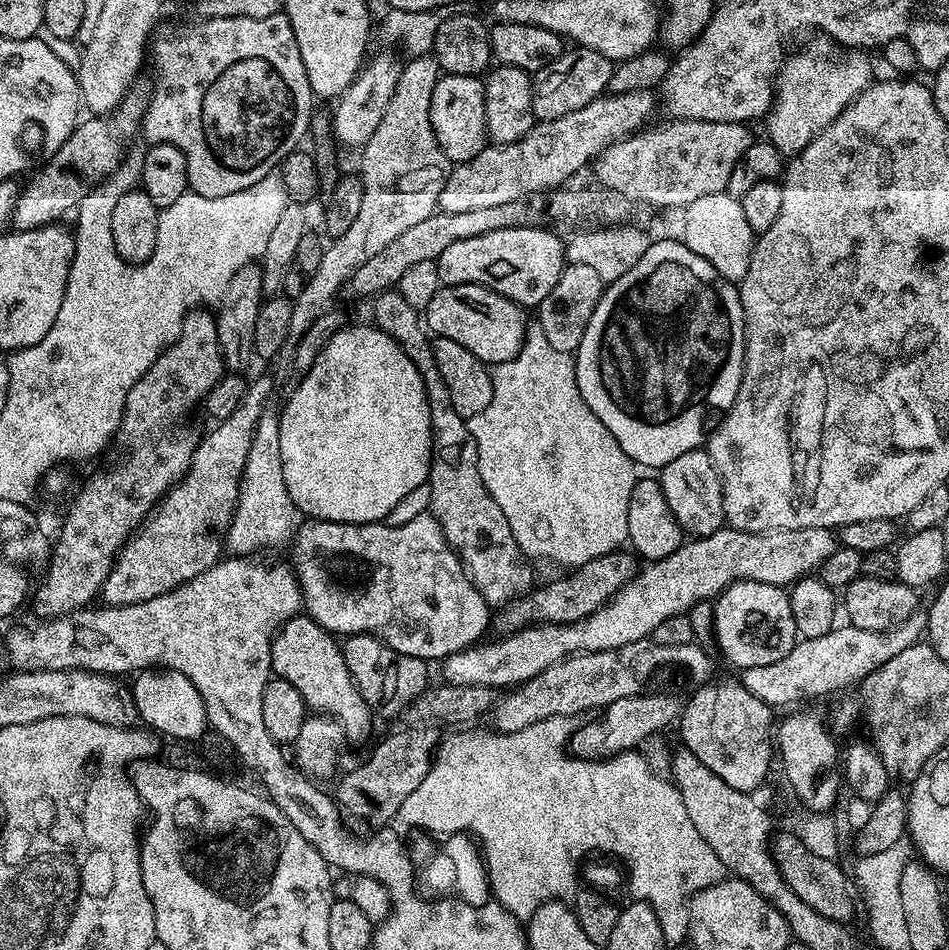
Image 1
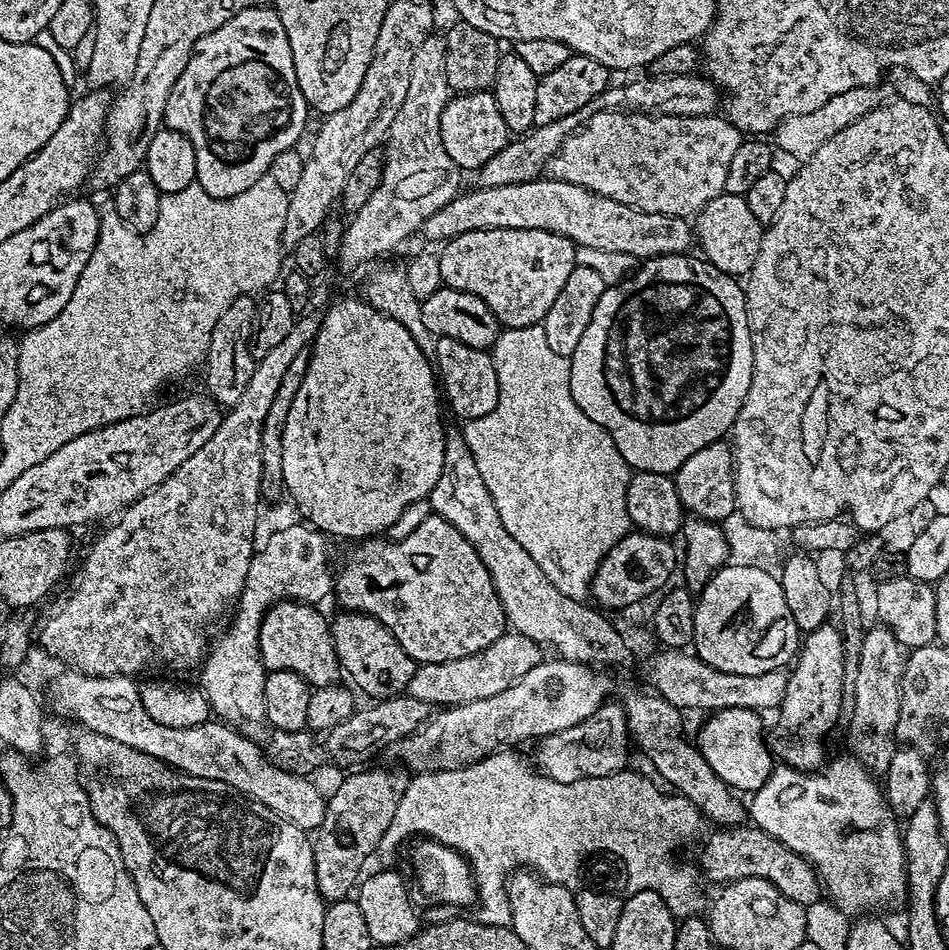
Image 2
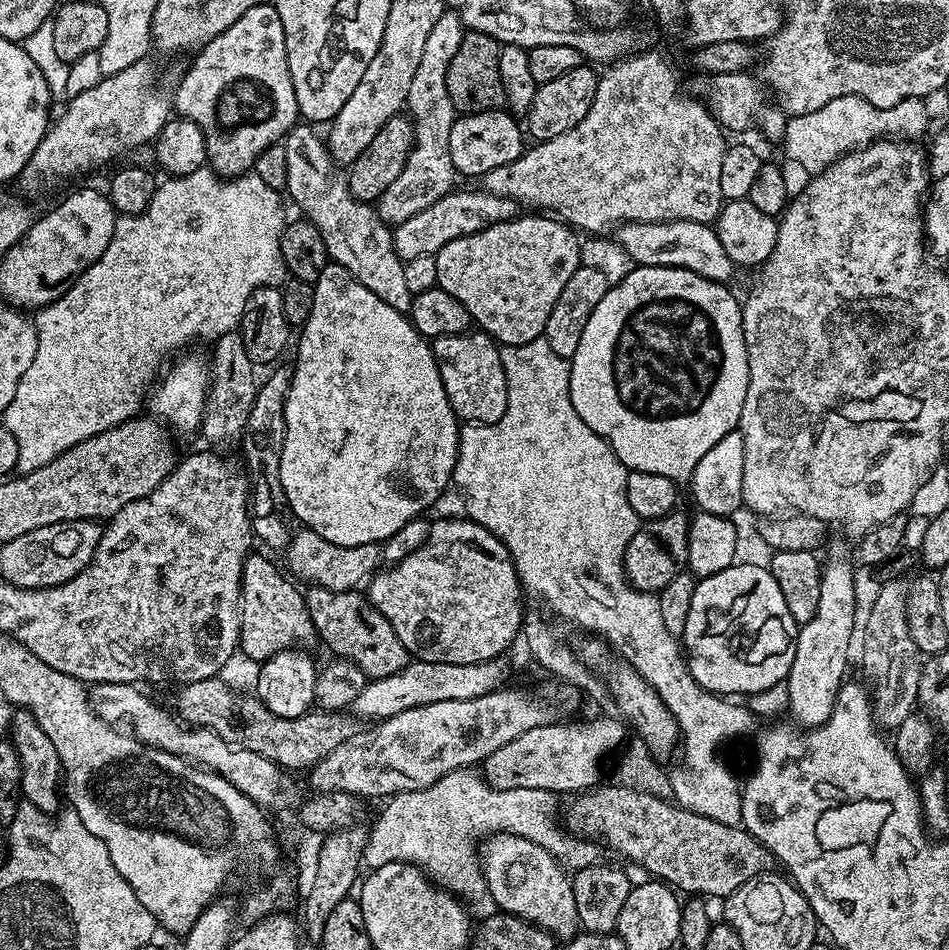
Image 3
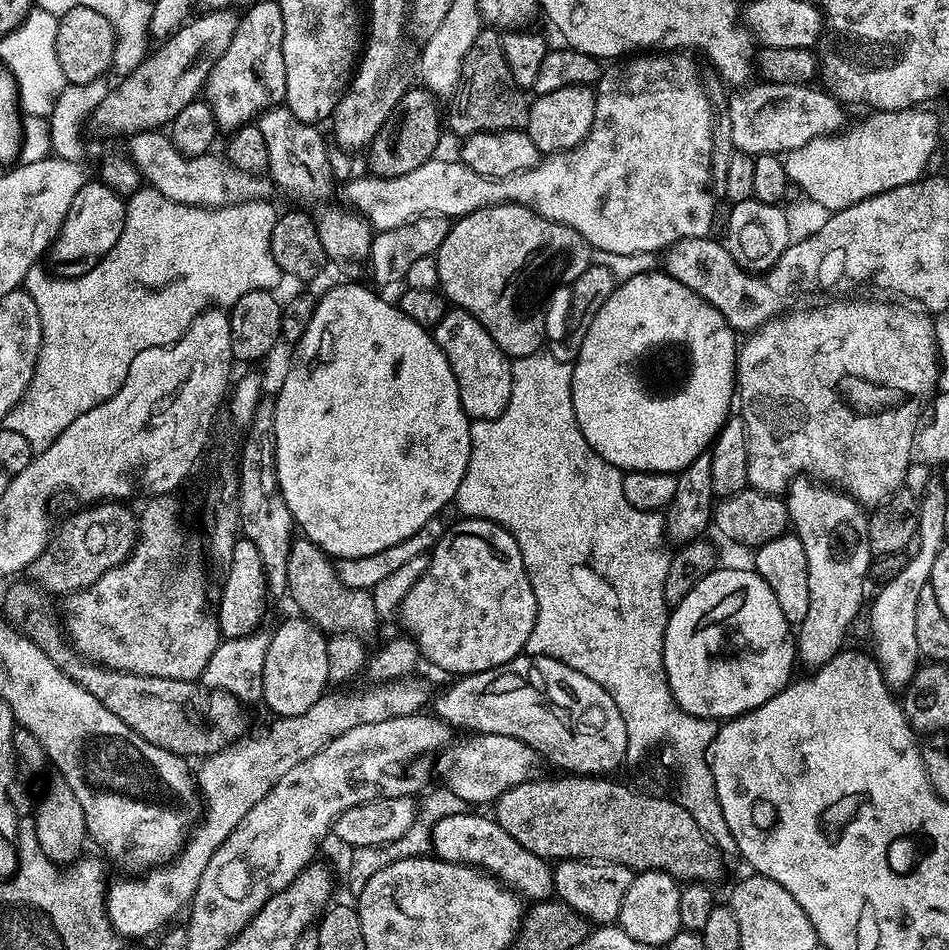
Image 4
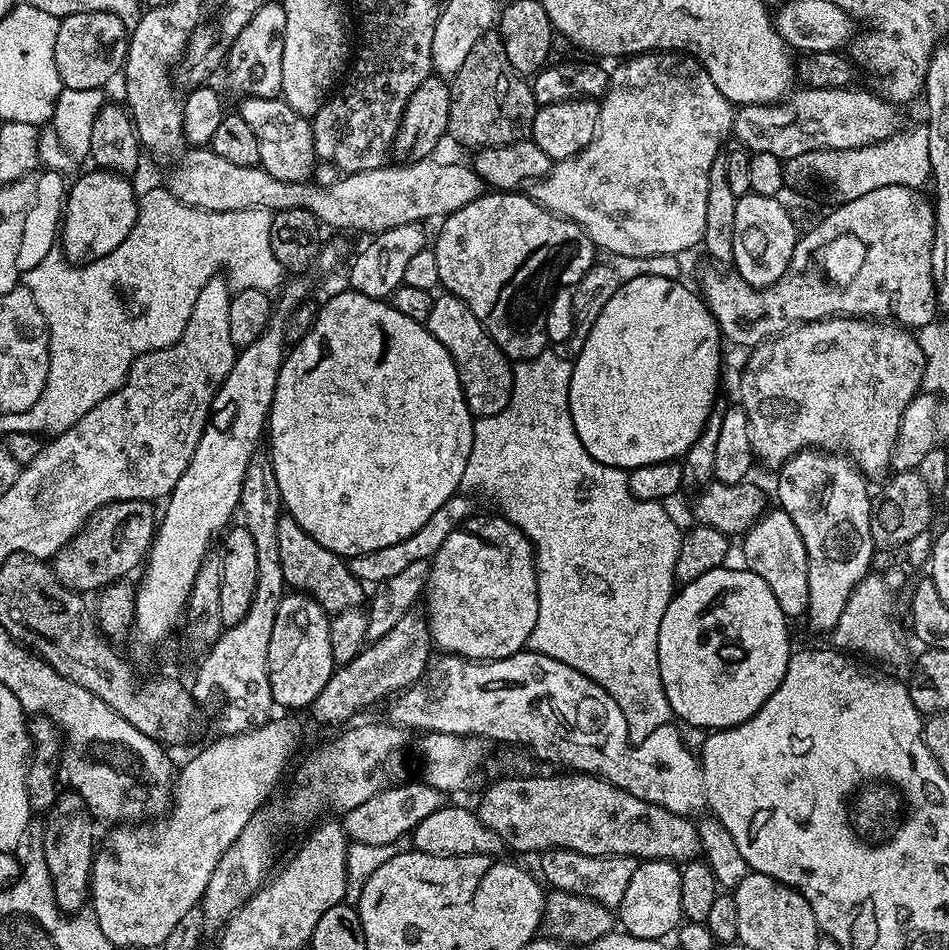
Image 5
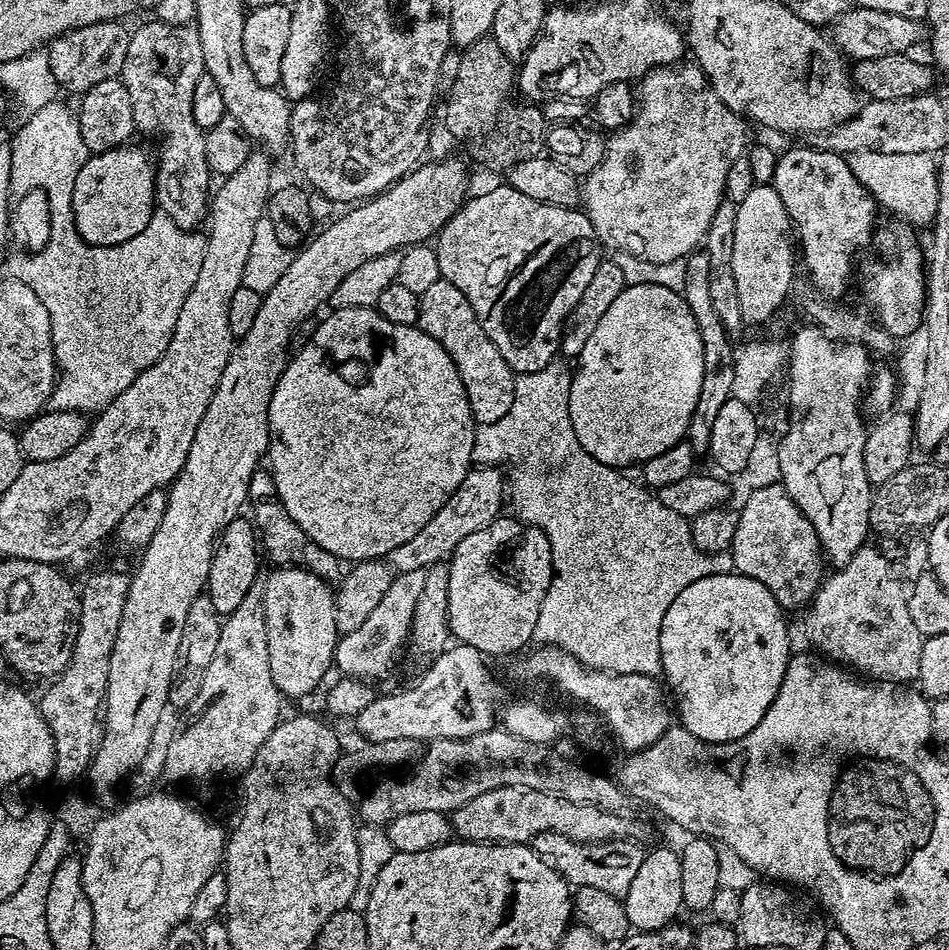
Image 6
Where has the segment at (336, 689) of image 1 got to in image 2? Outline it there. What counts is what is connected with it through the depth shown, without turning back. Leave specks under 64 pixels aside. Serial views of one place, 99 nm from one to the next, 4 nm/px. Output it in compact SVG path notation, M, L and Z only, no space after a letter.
M282 600L273 604L262 618L258 634L260 661L265 669L289 668L312 688L335 684L341 679L342 669L332 641L329 617L320 613L319 607L302 604L299 600Z

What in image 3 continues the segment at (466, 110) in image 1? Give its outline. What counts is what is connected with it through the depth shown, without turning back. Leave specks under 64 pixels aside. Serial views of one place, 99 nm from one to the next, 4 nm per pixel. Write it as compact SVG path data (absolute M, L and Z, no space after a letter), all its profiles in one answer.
M507 110L494 112L465 112L457 115L454 126L450 126L450 158L461 177L483 178L498 166L512 164L525 151L525 133L518 125L517 117Z

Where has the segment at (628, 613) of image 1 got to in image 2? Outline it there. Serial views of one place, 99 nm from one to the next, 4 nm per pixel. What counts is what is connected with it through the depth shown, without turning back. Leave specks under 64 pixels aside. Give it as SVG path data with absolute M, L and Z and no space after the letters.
M511 630L505 631L498 642L490 642L482 650L470 654L466 658L454 658L450 662L430 662L417 667L414 678L410 678L407 695L426 702L429 706L451 706L454 704L465 704L466 702L478 702L478 698L494 698L494 694L502 694L502 690L510 690L518 678L530 674L534 666L538 666L542 659L541 645L535 644L530 638Z

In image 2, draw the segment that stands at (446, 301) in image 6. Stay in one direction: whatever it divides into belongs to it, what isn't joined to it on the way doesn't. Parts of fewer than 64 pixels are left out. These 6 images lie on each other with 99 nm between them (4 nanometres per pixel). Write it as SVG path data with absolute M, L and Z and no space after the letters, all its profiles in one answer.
M439 337L436 341L436 354L434 367L438 373L438 384L442 389L443 399L452 407L456 416L461 416L461 421L467 422L474 418L482 418L498 406L498 374L494 370L494 362L491 355L485 349L466 346L466 342L458 342L454 338Z

